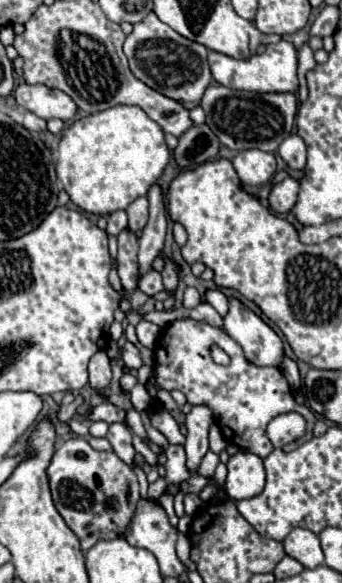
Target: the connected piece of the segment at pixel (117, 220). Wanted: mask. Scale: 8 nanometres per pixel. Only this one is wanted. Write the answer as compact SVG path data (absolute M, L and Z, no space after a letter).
M116 210L116 212L112 212L112 214L108 216L108 228L106 228L106 232L116 236L116 234L122 232L126 226L128 226L126 212L124 212L124 210Z

